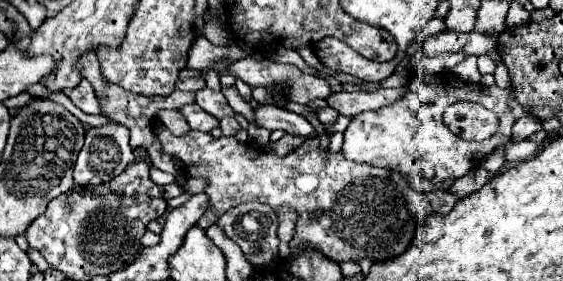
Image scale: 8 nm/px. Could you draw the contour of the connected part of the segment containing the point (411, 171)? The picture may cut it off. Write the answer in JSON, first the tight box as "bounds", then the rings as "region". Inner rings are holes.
{"bounds":[342,73,516,191],"region":[[[450,73],[422,75],[422,79],[416,77],[410,81],[410,91],[396,103],[378,111],[364,111],[356,115],[344,131],[342,153],[350,161],[400,171],[416,191],[448,189],[456,179],[474,169],[474,165],[478,165],[494,147],[512,141],[512,125],[516,123],[516,117],[512,115],[508,99],[510,89],[500,89],[498,85],[472,85],[456,79]],[[456,101],[480,101],[490,111],[496,111],[500,119],[500,131],[496,131],[496,135],[492,135],[486,143],[468,143],[456,137],[442,123],[446,105]]]}

